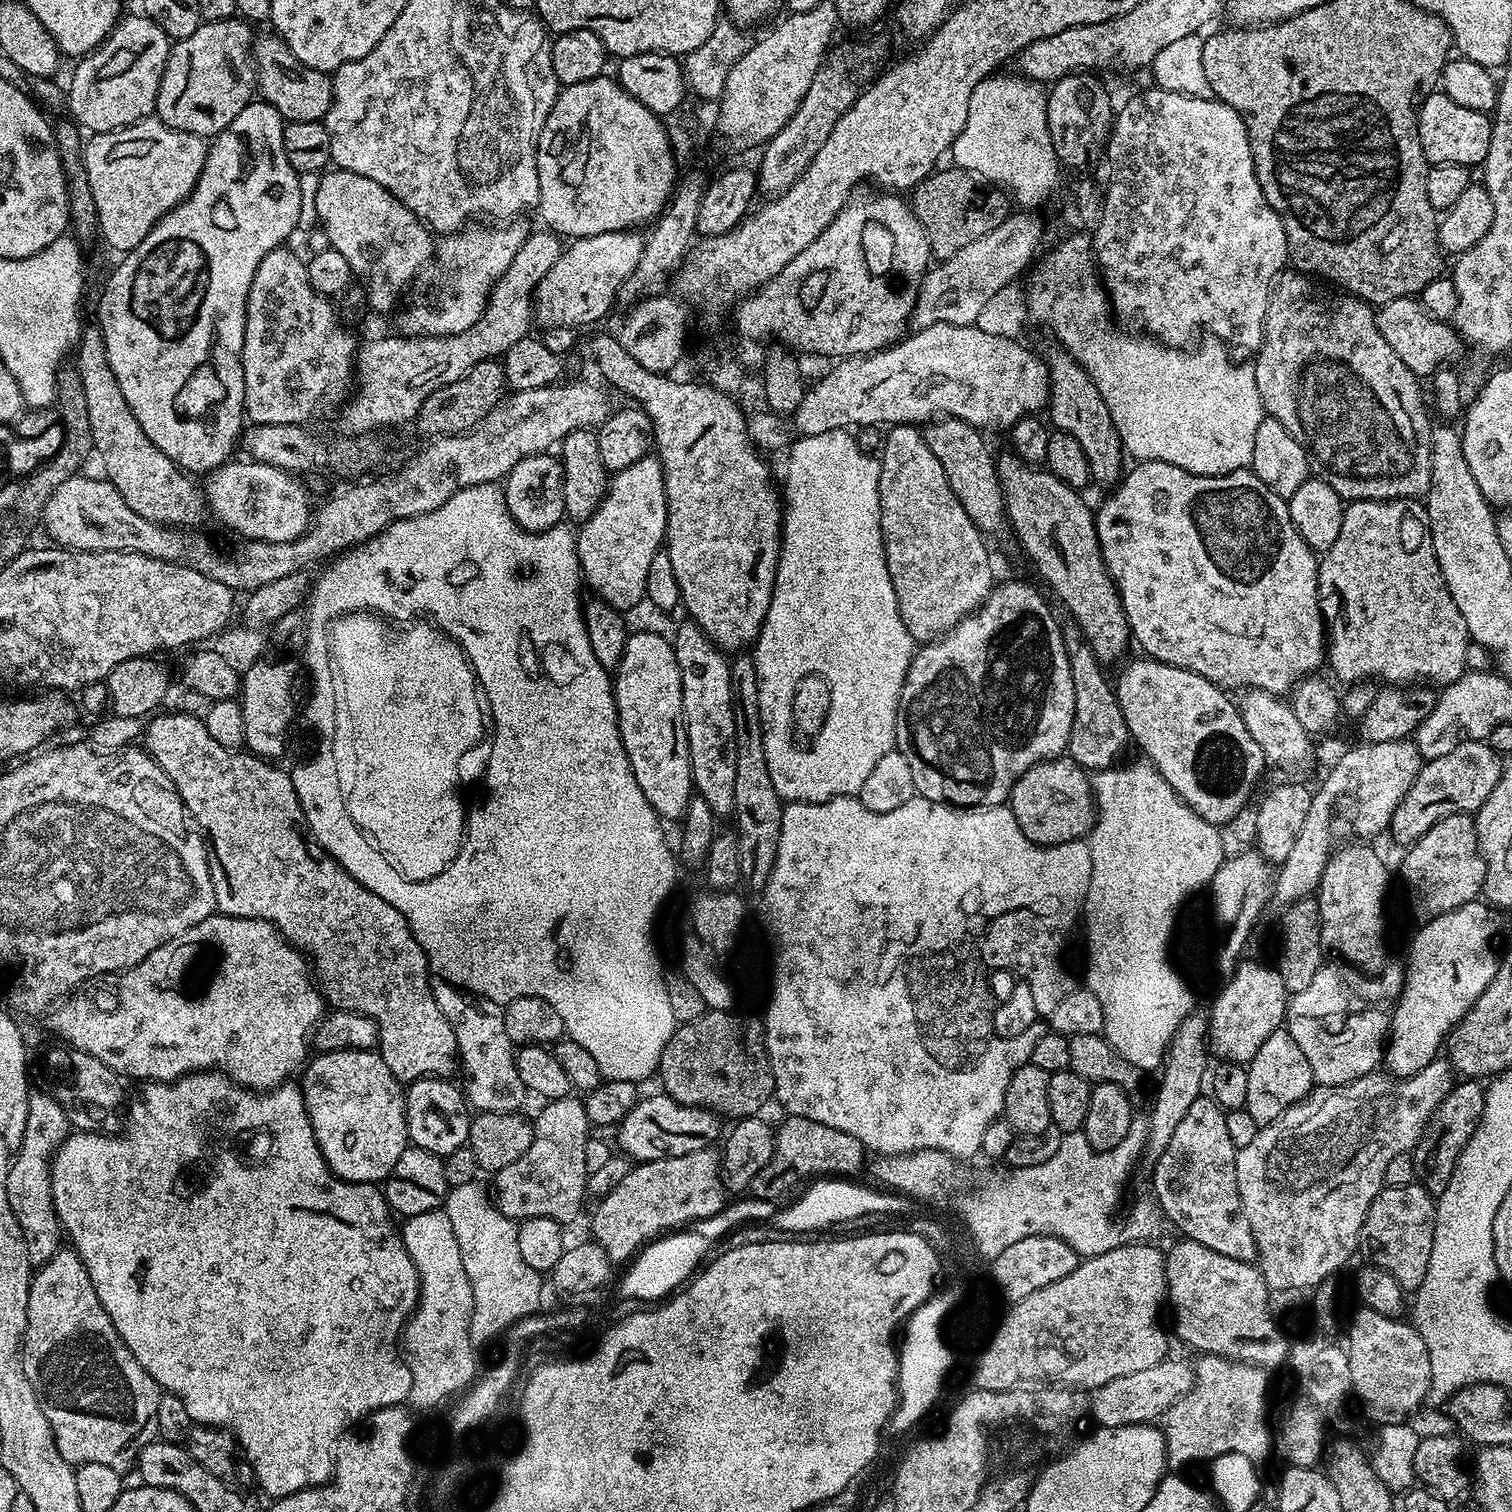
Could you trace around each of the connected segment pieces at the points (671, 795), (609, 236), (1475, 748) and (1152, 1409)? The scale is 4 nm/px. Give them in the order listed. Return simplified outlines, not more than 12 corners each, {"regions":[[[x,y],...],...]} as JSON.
{"regions":[[[633,631],[614,670],[622,746],[661,821],[694,789],[673,641]],[[636,230],[573,239],[534,297],[544,326],[598,323],[637,265]],[[1467,740],[1427,761],[1394,810],[1411,846],[1442,818],[1476,813],[1501,753]],[[1165,1358],[1091,1393],[1102,1428],[1159,1421],[1196,1383]]]}

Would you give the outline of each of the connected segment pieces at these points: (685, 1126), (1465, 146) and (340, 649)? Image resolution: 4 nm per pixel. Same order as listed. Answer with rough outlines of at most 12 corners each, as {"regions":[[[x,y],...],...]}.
{"regions":[[[667,1094],[641,1099],[615,1129],[633,1162],[719,1141],[721,1117]],[[1442,90],[1426,97],[1418,134],[1429,165],[1483,165],[1489,113]],[[428,622],[330,624],[350,818],[405,880],[455,858],[482,689]]]}

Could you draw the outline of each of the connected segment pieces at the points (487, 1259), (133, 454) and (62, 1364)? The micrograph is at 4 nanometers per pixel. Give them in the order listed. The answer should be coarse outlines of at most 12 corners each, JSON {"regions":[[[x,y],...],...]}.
{"regions":[[[480,1182],[451,1189],[483,1346],[541,1311],[541,1273],[518,1251],[517,1221]],[[85,329],[75,371],[103,475],[134,514],[200,526],[206,497],[142,430]],[[82,1258],[35,1269],[22,1359],[64,1460],[121,1474],[162,1389]]]}

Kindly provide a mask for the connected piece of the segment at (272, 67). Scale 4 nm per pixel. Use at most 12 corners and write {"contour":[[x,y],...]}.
{"contour":[[281,36],[252,41],[256,87],[285,121],[323,121],[332,77]]}

